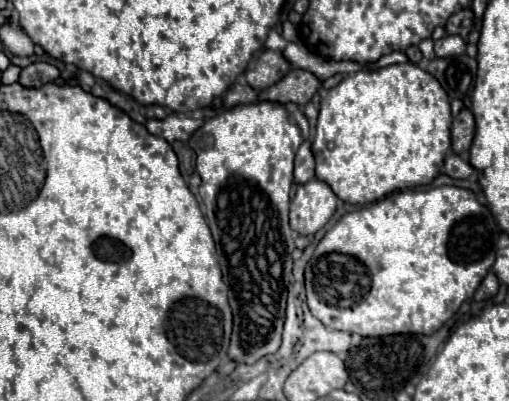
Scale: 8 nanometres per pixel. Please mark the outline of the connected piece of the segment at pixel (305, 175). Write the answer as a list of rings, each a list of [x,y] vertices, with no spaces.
[[[306,141],[306,143],[300,145],[300,149],[296,153],[294,183],[304,185],[310,179],[314,179],[314,157],[312,157],[312,151],[310,151],[310,141]]]

